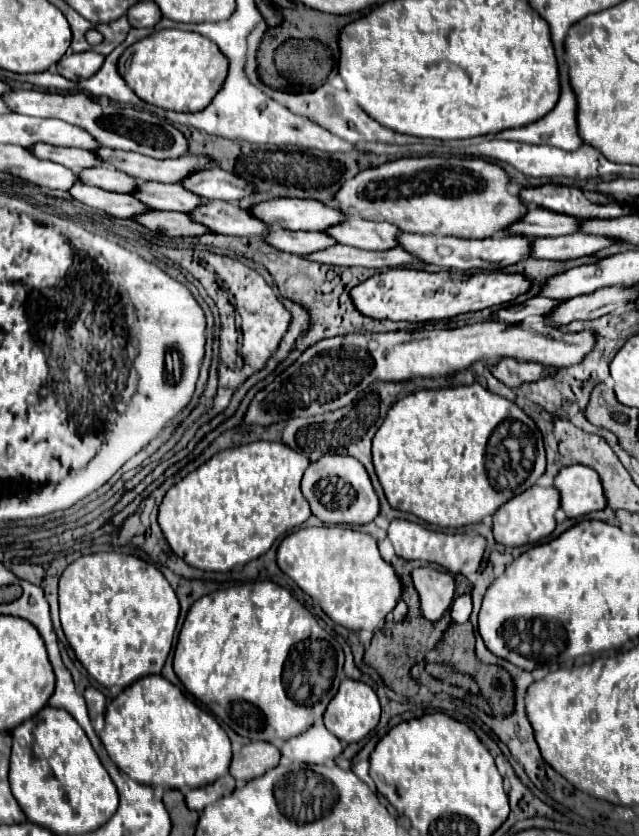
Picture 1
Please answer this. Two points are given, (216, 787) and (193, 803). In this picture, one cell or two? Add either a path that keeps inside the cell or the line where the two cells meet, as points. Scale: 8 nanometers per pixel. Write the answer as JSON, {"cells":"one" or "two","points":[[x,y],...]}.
{"cells":"one","points":[[205,799]]}

